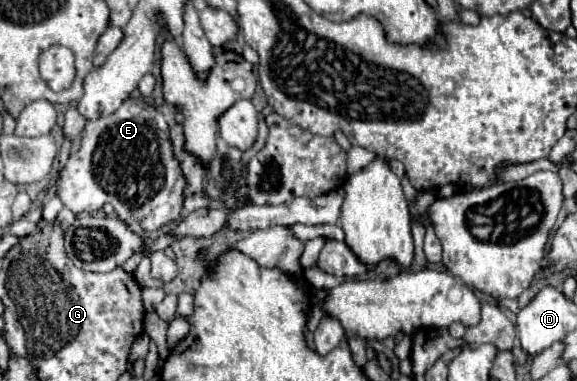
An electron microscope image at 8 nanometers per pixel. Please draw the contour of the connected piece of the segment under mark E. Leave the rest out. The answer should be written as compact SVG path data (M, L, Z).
M125 99L121 107L103 119L87 121L81 133L79 151L73 153L61 173L57 185L57 197L65 203L73 213L95 213L105 203L111 203L117 217L135 233L157 231L181 217L183 211L183 191L187 187L187 179L181 171L179 161L173 155L173 143L169 137L169 125L161 111L157 111L151 103L139 99Z

